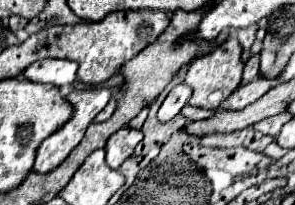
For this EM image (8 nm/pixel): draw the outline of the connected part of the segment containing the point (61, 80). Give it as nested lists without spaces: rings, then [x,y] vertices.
[[[55,58],[39,60],[27,66],[23,70],[23,76],[29,82],[47,82],[47,84],[61,88],[61,86],[69,86],[75,82],[77,64],[71,60],[55,60]]]

